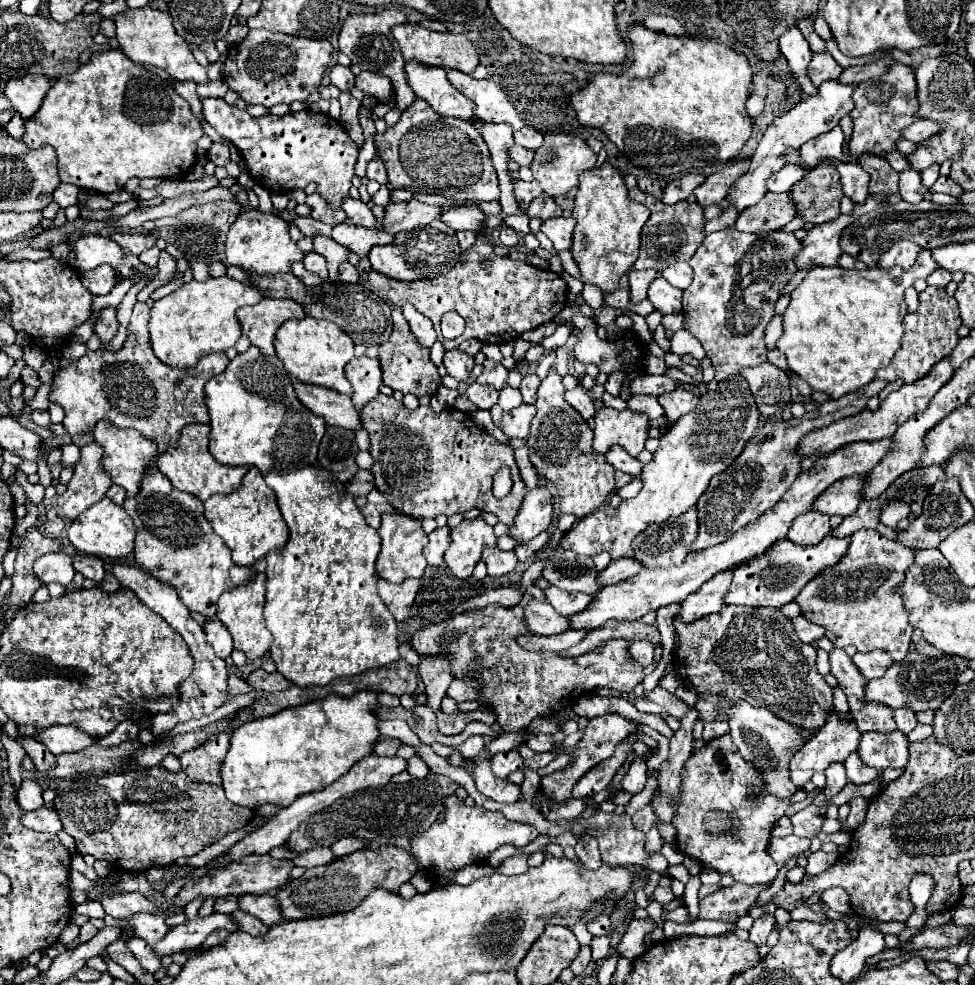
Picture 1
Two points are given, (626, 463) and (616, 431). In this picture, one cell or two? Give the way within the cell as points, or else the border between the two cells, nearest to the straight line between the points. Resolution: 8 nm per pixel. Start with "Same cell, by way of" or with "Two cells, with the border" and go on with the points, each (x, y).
Two cells, with the border (605, 455), (607, 454), (607, 451), (611, 449), (612, 446), (620, 445), (626, 449), (626, 452), (630, 456), (636, 457)

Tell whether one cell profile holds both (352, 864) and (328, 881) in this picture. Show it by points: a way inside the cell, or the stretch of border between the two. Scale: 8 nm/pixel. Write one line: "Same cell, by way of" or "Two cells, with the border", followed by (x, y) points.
Same cell, by way of (340, 875)

